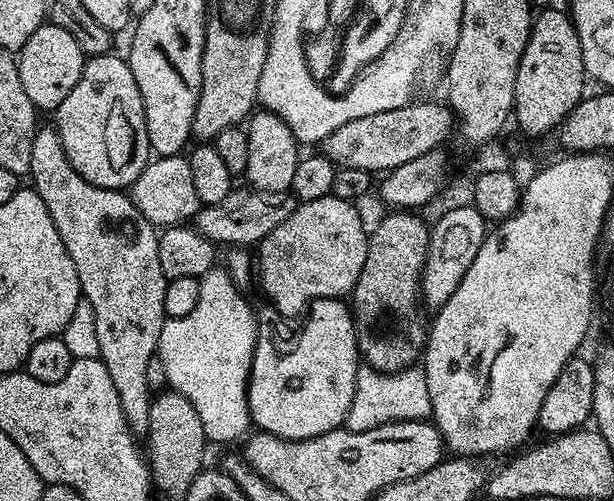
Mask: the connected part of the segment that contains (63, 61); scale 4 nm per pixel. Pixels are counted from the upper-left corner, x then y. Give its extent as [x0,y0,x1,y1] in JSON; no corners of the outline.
[16,21,86,112]

